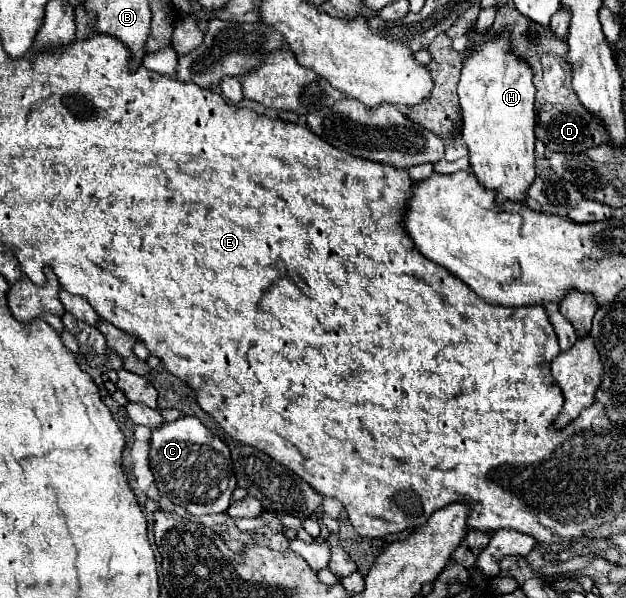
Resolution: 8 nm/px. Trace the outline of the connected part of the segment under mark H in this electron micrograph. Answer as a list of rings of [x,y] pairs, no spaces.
[[[474,36],[472,38],[472,46],[470,46],[472,54],[464,60],[464,66],[462,66],[462,76],[460,76],[460,82],[458,82],[458,96],[460,96],[460,108],[462,108],[462,138],[470,150],[470,166],[474,170],[474,176],[478,178],[478,182],[486,188],[486,190],[492,190],[496,194],[496,200],[498,204],[504,204],[506,200],[510,202],[522,202],[528,198],[528,188],[530,184],[534,182],[534,176],[536,176],[536,166],[534,166],[534,126],[536,126],[536,112],[534,112],[534,84],[532,84],[532,70],[526,66],[524,60],[512,56],[510,52],[510,42],[506,36],[498,36],[494,40],[486,40],[484,36]]]

